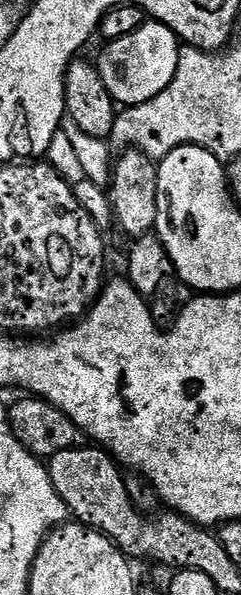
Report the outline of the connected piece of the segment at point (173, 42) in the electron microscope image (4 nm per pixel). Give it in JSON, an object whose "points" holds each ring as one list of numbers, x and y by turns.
{"points":[[149,19,137,31,108,42,103,48,103,53,97,57,97,64,106,90,116,104,134,107,155,98,172,82,181,43,168,25]]}

